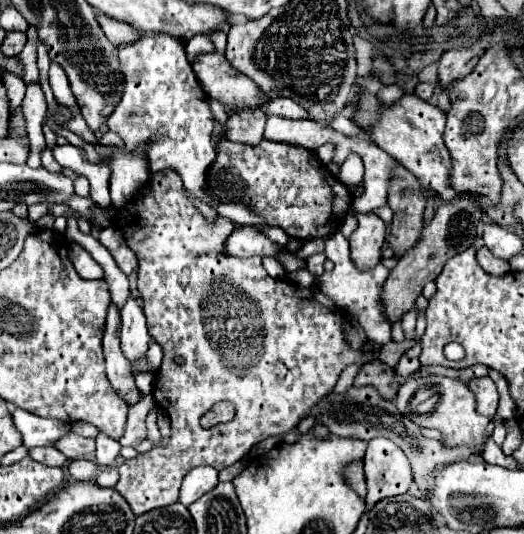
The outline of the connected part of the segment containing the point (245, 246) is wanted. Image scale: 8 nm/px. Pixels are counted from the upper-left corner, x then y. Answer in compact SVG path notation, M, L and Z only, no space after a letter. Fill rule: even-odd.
M243 226L235 228L223 244L223 256L249 258L249 256L275 256L279 244L267 240L257 228Z

